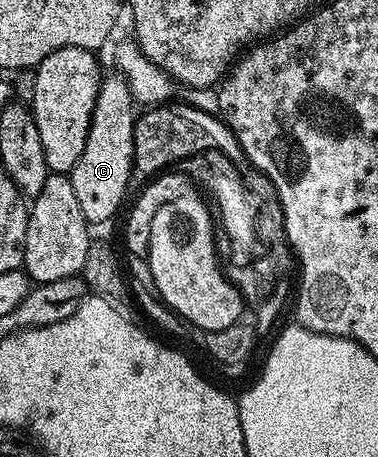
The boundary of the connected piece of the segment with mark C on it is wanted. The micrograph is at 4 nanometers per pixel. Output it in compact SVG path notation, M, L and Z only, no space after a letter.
M119 73L105 74L100 80L86 145L70 172L78 209L82 209L82 217L89 225L114 218L120 206L122 211L129 198L128 182L134 161L134 125L137 114L130 86L124 76Z

